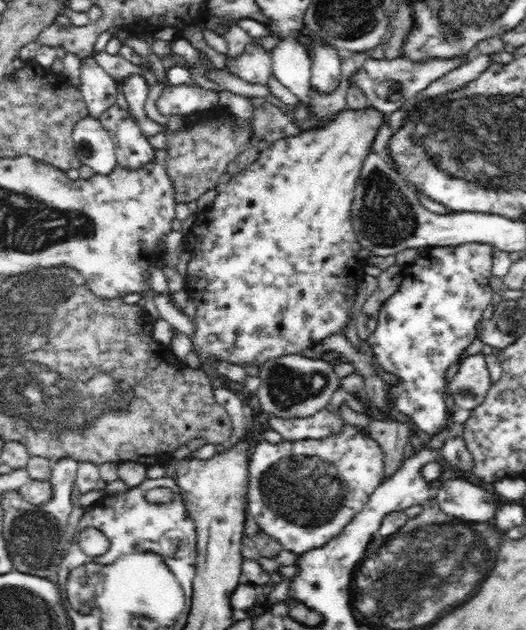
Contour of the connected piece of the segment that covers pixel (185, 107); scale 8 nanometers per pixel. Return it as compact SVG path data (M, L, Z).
M170 85L164 87L162 95L156 101L156 108L163 116L188 116L202 113L219 107L219 93L205 91L200 86L186 87L186 89L172 89Z

